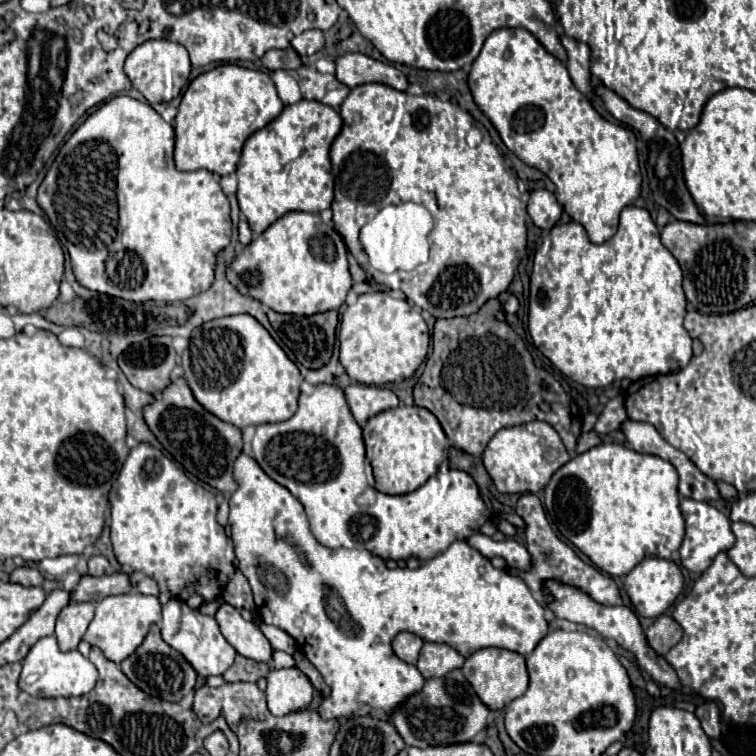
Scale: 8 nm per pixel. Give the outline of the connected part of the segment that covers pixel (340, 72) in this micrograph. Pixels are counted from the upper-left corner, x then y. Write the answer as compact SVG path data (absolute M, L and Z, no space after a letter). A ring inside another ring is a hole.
M348 52L336 58L336 78L348 88L356 88L368 82L380 82L396 90L408 88L408 80L400 70L358 52Z

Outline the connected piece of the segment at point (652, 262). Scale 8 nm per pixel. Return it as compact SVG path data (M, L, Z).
M626 206L619 217L618 232L604 244L592 244L588 240L588 236L586 236L586 230L578 222L556 224L550 230L548 238L538 248L536 256L534 256L534 268L532 268L532 274L530 274L530 296L528 296L528 300L530 300L530 336L532 336L534 344L562 374L566 374L568 378L572 378L574 382L578 382L582 386L606 388L612 382L620 382L624 378L640 380L640 378L646 378L646 376L668 374L668 372L672 372L676 368L688 366L688 362L692 360L692 338L688 336L688 332L682 326L684 314L686 314L686 298L684 298L684 290L682 290L682 270L680 270L676 258L662 246L658 228L656 228L650 214L644 208Z

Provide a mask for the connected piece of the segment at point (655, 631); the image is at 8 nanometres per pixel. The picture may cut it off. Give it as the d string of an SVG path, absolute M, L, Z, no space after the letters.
M664 614L660 616L648 630L646 630L646 640L650 644L650 648L658 654L664 656L672 646L676 646L682 638L682 628L678 626L678 622Z

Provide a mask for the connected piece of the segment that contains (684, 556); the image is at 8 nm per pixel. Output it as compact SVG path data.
M684 498L680 502L682 516L686 520L686 536L680 546L680 560L688 572L704 572L718 552L726 552L734 544L734 534L730 530L730 520L708 502L696 502Z

